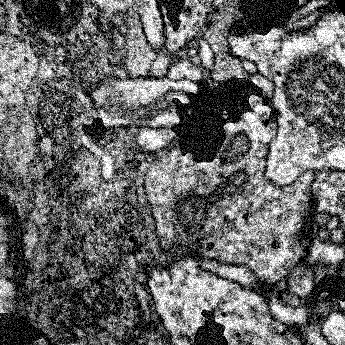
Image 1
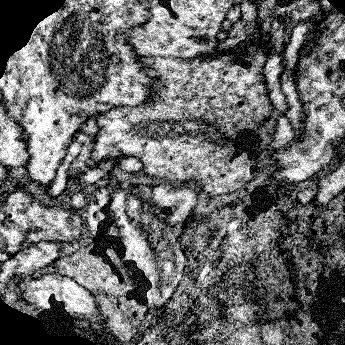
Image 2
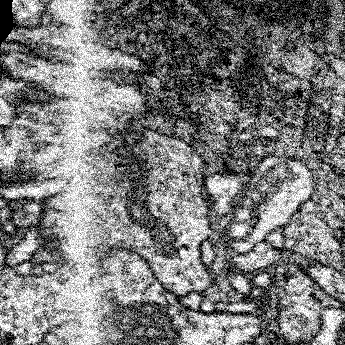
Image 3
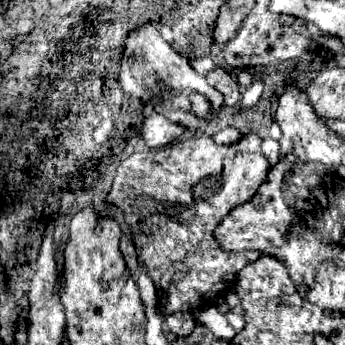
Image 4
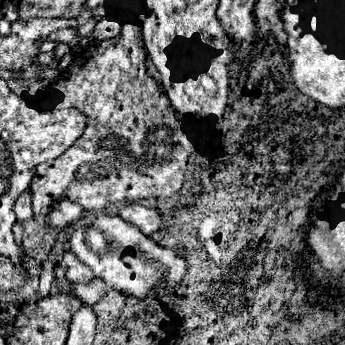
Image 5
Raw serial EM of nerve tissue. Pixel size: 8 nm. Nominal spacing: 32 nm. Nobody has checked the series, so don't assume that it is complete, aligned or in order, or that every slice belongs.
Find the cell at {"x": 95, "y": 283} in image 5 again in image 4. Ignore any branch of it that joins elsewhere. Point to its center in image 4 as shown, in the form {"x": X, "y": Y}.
{"x": 202, "y": 66}

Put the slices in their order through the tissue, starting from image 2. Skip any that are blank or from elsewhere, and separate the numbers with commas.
2, 3, 4, 1, 5

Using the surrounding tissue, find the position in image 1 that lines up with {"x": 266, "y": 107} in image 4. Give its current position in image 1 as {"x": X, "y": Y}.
{"x": 225, "y": 55}

